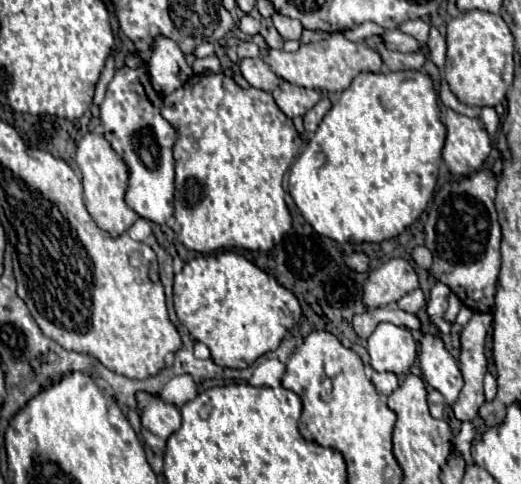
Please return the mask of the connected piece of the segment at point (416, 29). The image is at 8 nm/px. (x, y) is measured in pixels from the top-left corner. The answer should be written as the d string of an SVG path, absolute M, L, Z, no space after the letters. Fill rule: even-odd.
M416 19L416 21L406 21L400 29L402 29L404 33L412 35L416 41L420 41L420 45L426 45L426 43L428 43L430 25L426 25L424 21L420 21L420 19Z

